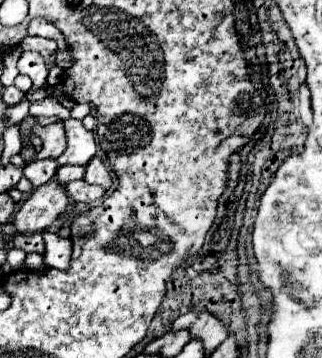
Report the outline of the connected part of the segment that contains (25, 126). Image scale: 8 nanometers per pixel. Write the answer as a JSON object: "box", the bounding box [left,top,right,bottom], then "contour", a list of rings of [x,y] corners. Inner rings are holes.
{"box":[20,116,40,146],"contour":[[[26,116],[22,122],[20,122],[20,140],[22,140],[22,146],[30,146],[30,134],[32,134],[32,128],[38,126],[40,120],[36,116]]]}

